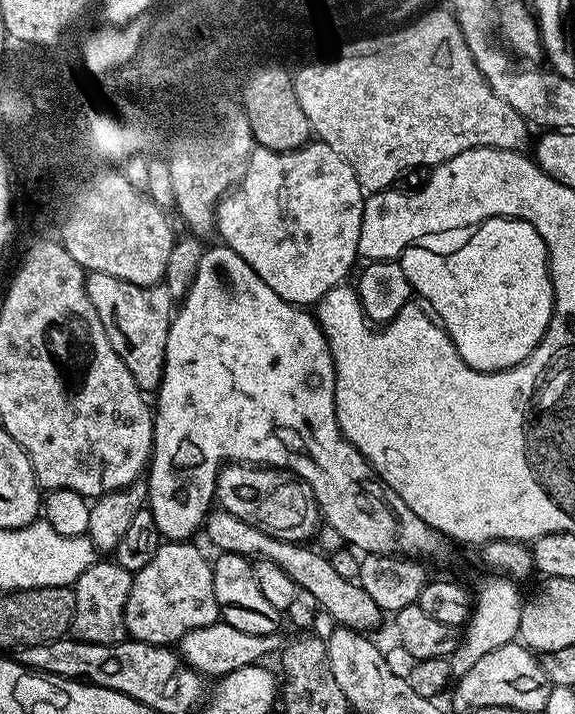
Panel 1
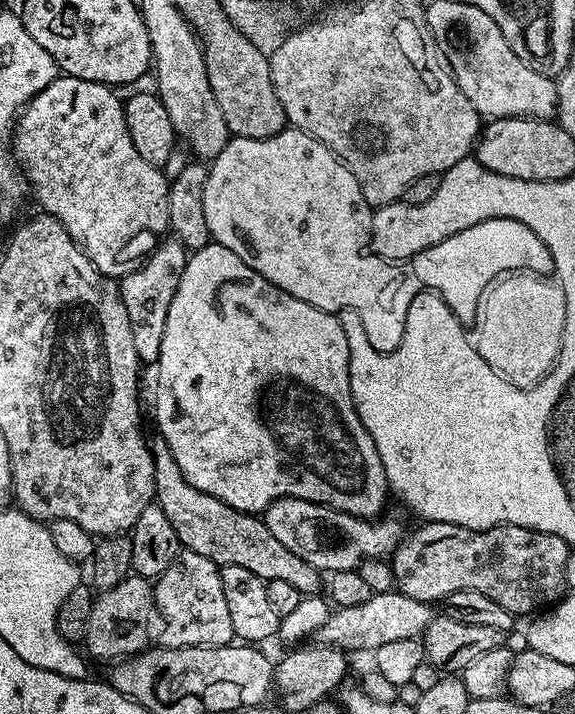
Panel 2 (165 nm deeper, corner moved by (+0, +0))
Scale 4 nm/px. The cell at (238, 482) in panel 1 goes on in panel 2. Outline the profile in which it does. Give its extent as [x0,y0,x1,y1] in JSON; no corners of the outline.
[262,496,406,574]

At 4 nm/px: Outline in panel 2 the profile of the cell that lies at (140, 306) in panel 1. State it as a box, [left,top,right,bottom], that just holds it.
[119,239,189,362]

